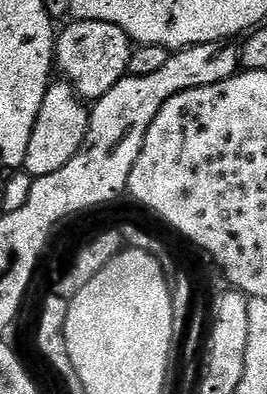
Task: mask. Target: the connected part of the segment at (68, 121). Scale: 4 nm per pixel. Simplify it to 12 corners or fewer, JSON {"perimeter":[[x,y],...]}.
{"perimeter":[[50,83],[27,146],[34,178],[63,170],[85,144],[90,109]]}

